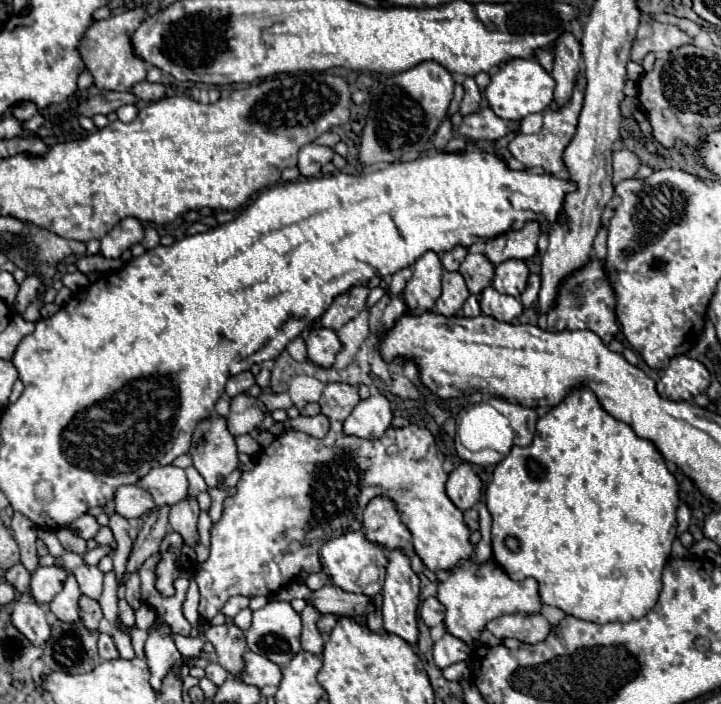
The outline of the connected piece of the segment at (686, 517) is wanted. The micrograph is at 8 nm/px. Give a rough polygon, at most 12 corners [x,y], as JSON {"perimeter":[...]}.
{"perimeter":[[682,503],[677,511],[677,537],[688,530],[691,510]]}

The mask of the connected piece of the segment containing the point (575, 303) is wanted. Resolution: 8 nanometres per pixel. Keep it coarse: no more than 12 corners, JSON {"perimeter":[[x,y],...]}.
{"perimeter":[[604,259],[562,279],[548,331],[618,333]]}

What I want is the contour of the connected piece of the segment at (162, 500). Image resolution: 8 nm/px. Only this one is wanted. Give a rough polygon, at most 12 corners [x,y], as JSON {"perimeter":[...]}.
{"perimeter":[[174,465],[154,467],[138,485],[158,507],[188,495],[186,473]]}

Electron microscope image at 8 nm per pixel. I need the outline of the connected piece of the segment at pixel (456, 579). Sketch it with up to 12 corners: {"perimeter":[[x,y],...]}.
{"perimeter":[[462,561],[440,583],[446,629],[478,639],[500,615],[540,613],[536,579]]}

